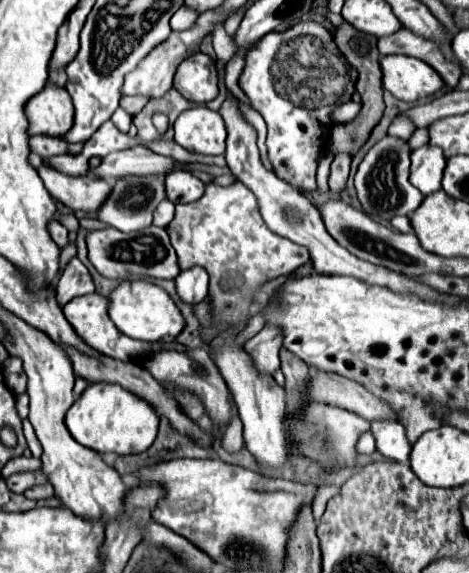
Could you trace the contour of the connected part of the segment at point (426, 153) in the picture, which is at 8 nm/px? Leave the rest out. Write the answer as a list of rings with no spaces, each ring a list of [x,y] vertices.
[[[422,146],[412,152],[412,166],[410,166],[410,182],[416,186],[424,196],[434,194],[440,190],[442,172],[446,168],[446,158],[442,150],[436,146]]]

